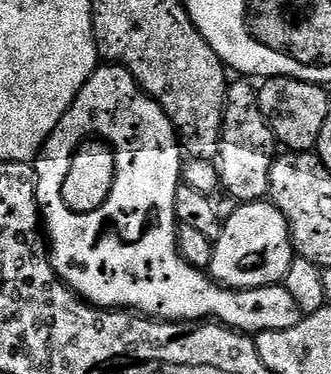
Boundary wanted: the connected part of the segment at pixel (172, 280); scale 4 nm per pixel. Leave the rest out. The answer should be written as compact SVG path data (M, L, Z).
M112 63L102 64L87 79L85 86L79 91L75 103L59 119L59 127L51 131L47 143L42 147L35 158L37 171L37 208L41 211L44 232L47 234L47 244L51 250L53 266L61 276L62 281L77 294L83 301L98 309L111 309L114 311L132 311L138 315L144 315L150 319L159 321L176 321L178 323L200 323L202 321L214 320L225 325L229 329L235 329L238 333L256 335L267 331L287 331L287 327L295 327L302 319L299 303L295 303L291 291L287 291L284 284L268 285L262 289L227 289L218 285L208 272L191 267L187 259L181 257L177 246L177 216L175 215L175 195L181 184L181 170L183 168L183 150L174 129L171 119L159 107L157 101L152 101L149 96L137 86L137 80L129 74L128 69L122 69L120 65Z

